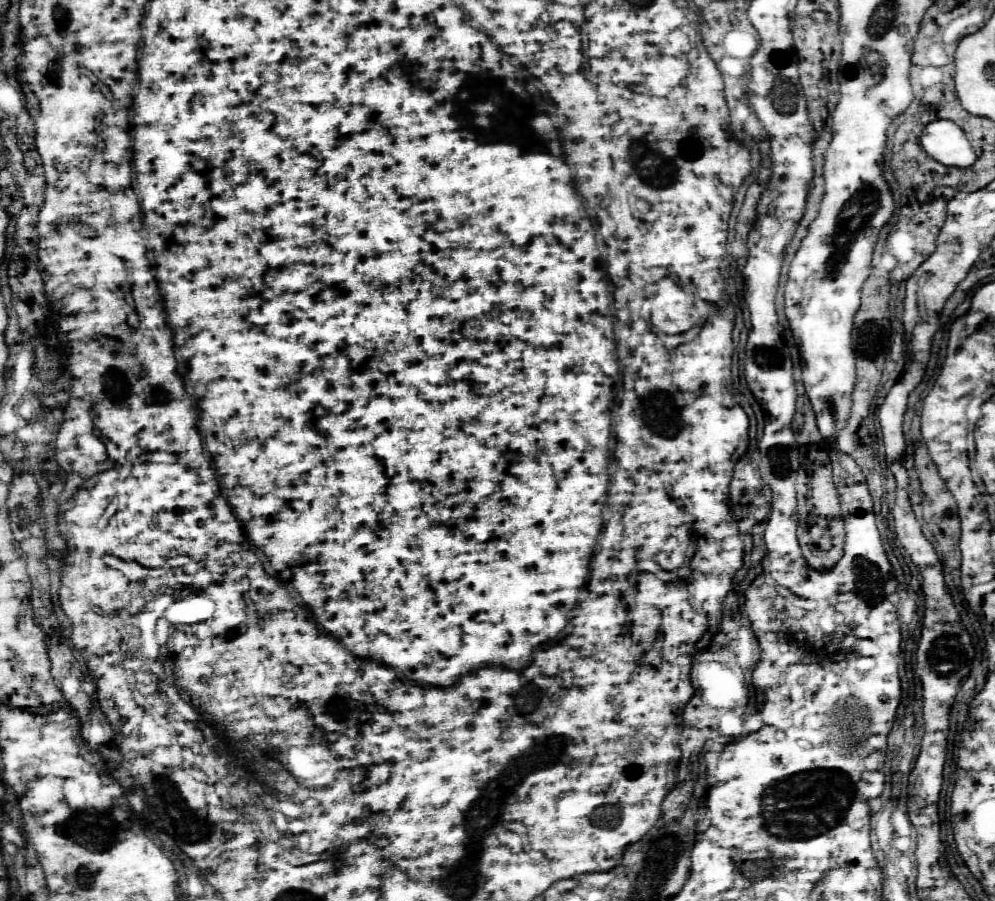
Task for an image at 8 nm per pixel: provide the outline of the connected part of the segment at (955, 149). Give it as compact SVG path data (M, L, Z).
M946 119L928 123L922 131L920 143L932 159L948 167L970 167L976 161L964 131Z

